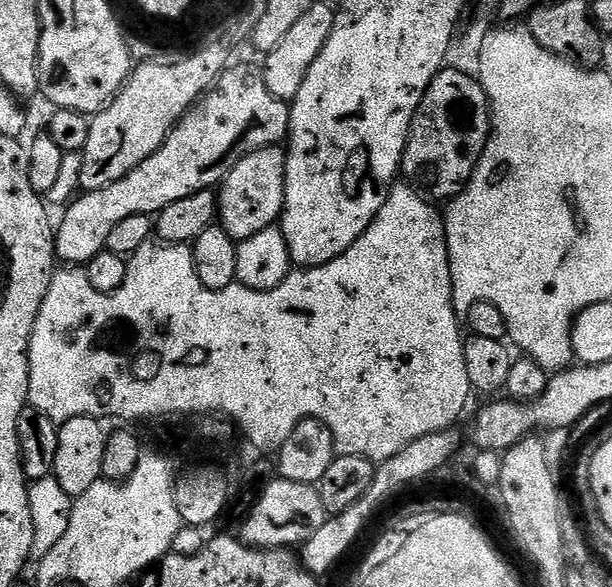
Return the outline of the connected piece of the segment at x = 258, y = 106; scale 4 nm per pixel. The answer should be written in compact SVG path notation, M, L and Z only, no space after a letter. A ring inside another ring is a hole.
M231 63L218 77L218 83L167 134L166 140L160 146L160 150L156 150L156 154L140 162L136 170L124 174L120 182L112 182L112 186L104 186L104 190L82 192L65 205L66 213L63 214L62 221L57 221L54 233L57 259L66 266L85 266L92 258L96 258L96 254L106 251L108 234L124 218L132 218L132 214L153 217L168 206L172 206L172 202L180 202L180 198L217 189L230 173L230 169L236 166L236 162L261 148L281 145L289 134L290 104L276 98L276 94L272 94L272 90L264 86L261 67L257 63L255 65Z

